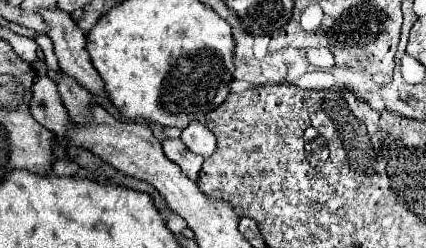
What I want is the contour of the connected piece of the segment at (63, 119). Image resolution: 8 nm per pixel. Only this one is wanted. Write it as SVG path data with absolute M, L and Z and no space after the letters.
M38 76L32 86L32 100L30 100L30 112L44 128L52 130L58 136L66 136L70 116L60 102L60 94L56 90L54 80L48 76Z

